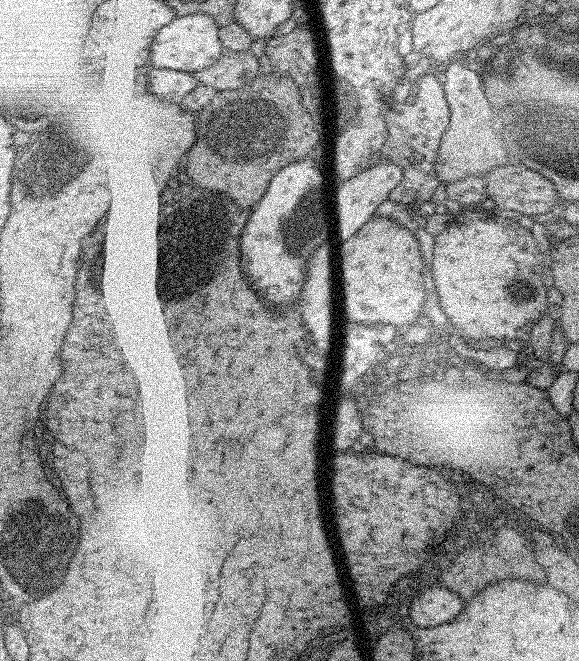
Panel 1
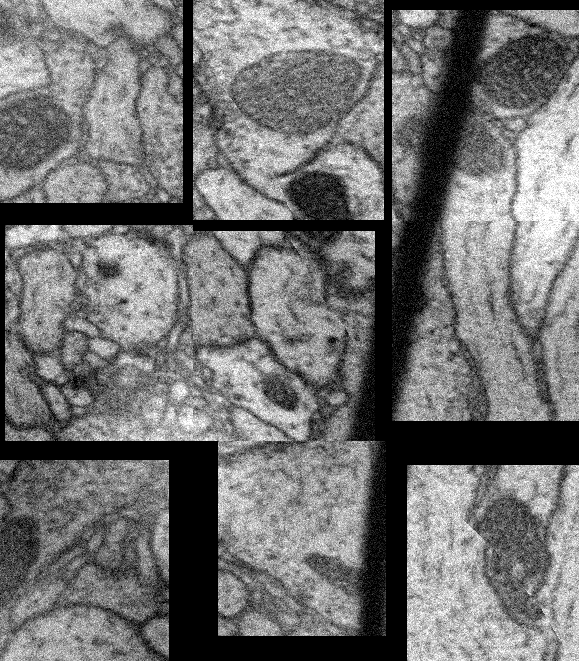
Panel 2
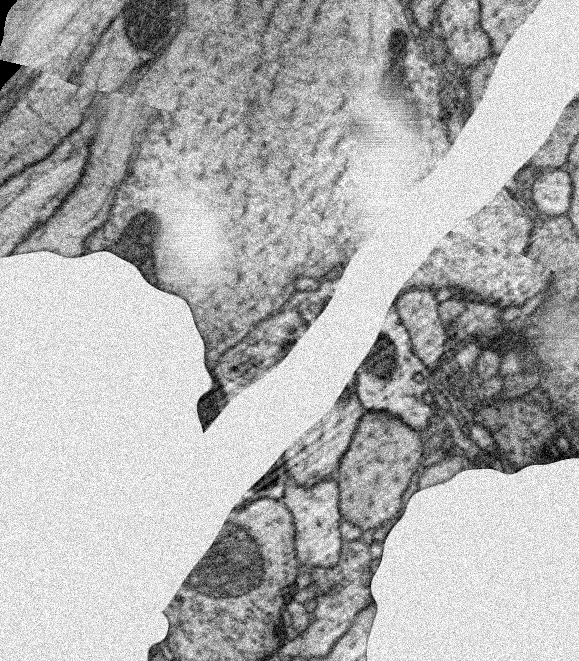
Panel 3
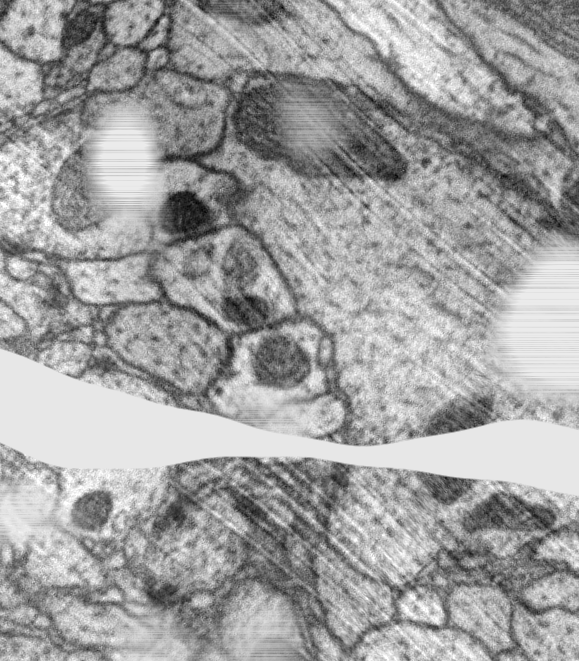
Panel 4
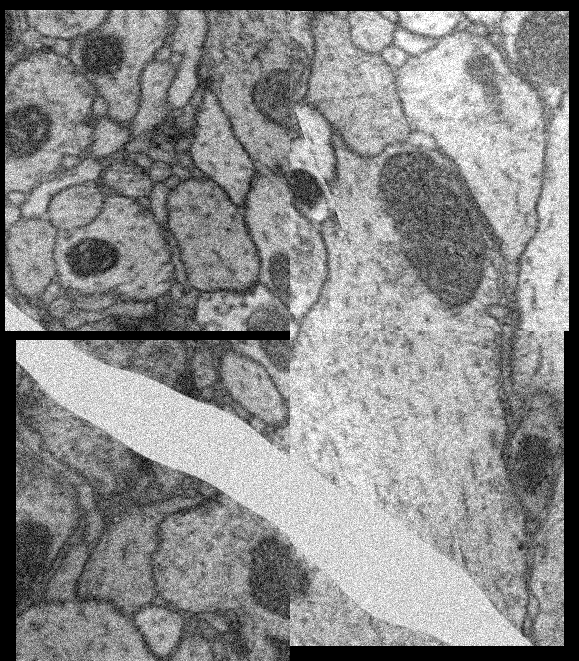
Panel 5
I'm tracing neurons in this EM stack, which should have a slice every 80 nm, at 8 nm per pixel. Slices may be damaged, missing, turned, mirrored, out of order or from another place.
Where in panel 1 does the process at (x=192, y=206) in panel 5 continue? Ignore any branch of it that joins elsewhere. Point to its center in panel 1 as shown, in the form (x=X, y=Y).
(x=378, y=269)

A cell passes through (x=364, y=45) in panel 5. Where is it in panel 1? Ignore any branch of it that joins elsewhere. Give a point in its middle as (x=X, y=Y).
(x=238, y=67)

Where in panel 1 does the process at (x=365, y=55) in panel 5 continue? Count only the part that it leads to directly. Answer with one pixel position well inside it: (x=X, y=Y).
(x=264, y=115)

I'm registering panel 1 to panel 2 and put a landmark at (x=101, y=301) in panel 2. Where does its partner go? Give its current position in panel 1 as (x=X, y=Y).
(x=526, y=281)

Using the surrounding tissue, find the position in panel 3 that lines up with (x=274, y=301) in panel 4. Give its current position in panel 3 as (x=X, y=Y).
(x=277, y=337)

